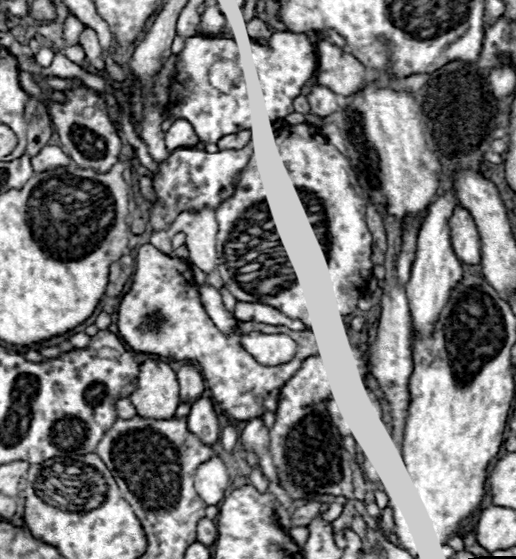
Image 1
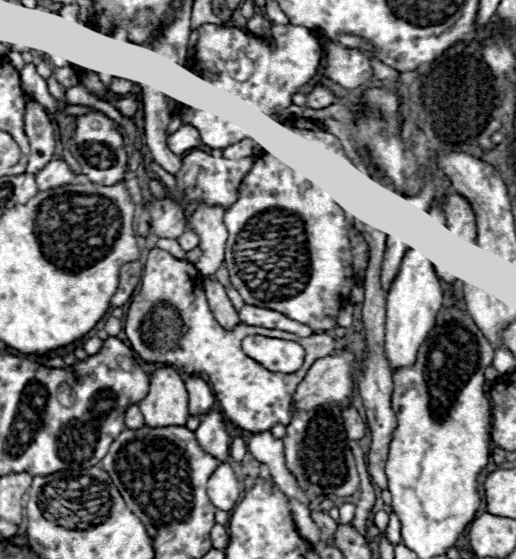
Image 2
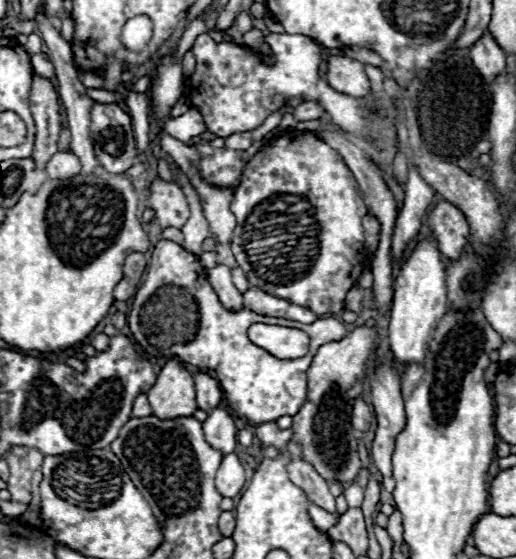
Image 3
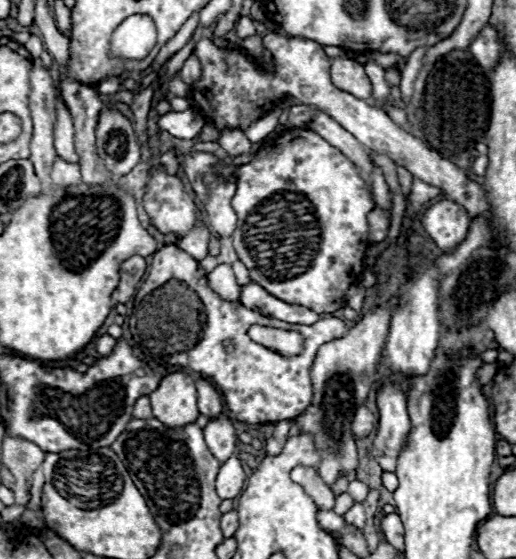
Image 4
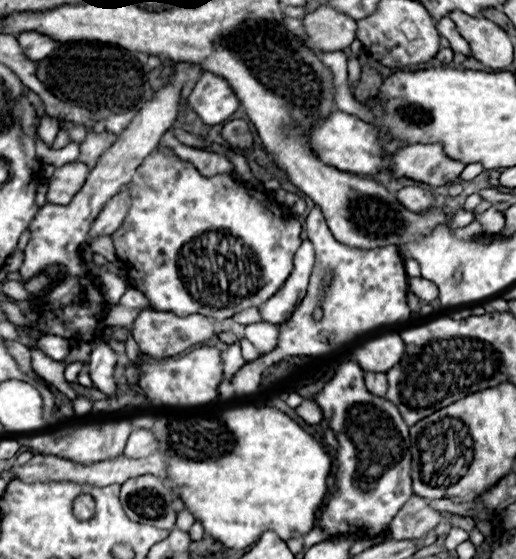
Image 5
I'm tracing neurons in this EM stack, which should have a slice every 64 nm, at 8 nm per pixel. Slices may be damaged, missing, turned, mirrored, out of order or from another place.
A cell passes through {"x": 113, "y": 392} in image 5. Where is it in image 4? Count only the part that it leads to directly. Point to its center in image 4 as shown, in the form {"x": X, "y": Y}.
{"x": 184, "y": 126}

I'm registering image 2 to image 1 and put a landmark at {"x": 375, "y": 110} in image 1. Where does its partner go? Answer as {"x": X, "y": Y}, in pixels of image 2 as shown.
{"x": 376, "y": 100}

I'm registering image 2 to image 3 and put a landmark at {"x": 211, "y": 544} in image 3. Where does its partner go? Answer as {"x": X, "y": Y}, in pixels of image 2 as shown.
{"x": 204, "y": 558}

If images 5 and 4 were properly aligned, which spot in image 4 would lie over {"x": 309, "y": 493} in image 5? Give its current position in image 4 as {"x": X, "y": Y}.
{"x": 36, "y": 348}

